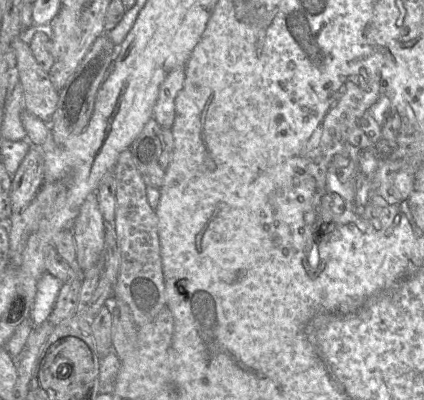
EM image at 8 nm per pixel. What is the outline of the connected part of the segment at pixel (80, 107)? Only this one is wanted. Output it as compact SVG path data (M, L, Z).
M104 32L94 41L76 70L59 90L59 102L49 123L56 144L65 144L69 139L81 134L88 127L98 91L109 72L116 55L116 48L107 33Z

